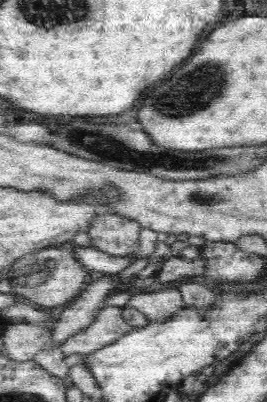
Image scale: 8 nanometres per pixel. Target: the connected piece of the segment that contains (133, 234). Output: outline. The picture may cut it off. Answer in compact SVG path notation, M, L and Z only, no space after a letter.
M105 212L97 215L88 228L93 247L111 256L127 256L137 250L142 226L117 213Z

